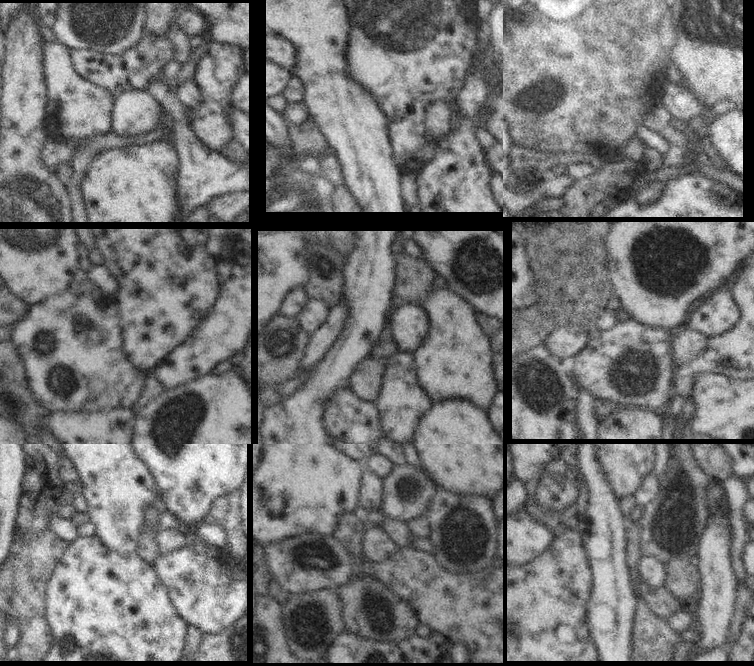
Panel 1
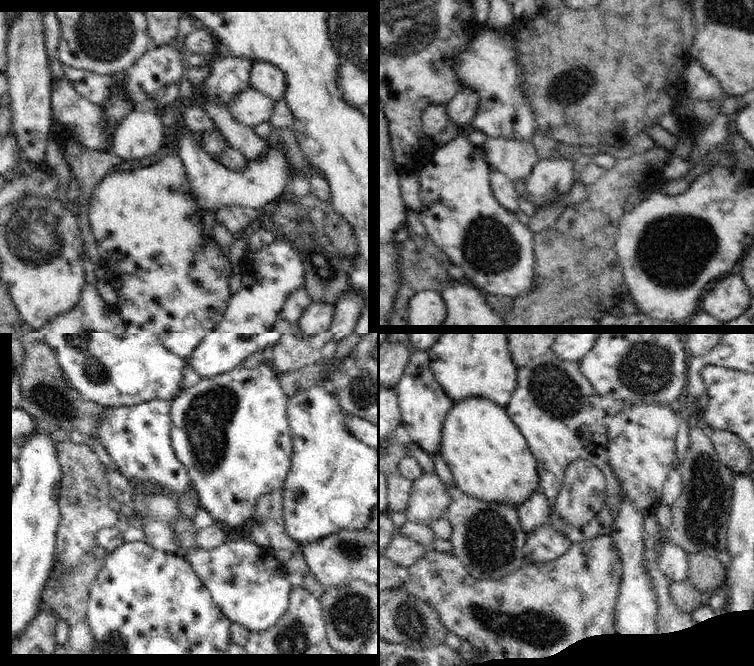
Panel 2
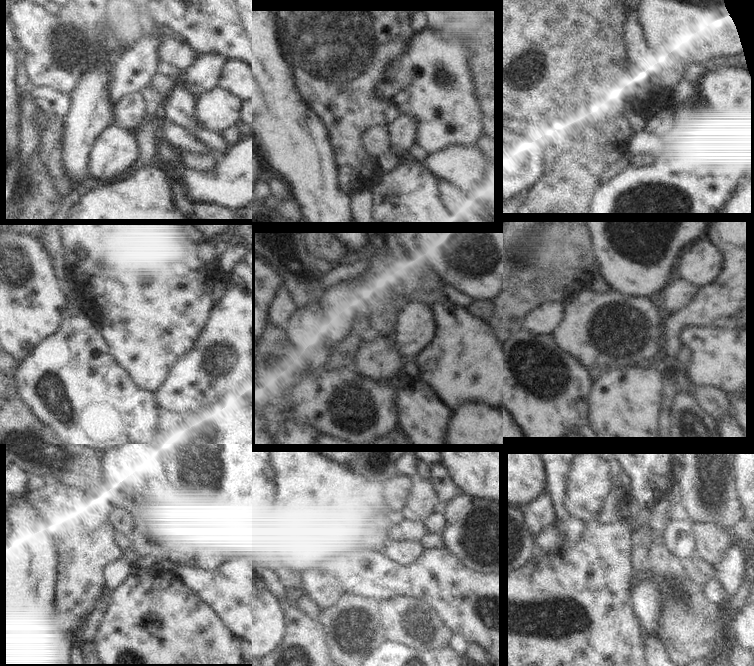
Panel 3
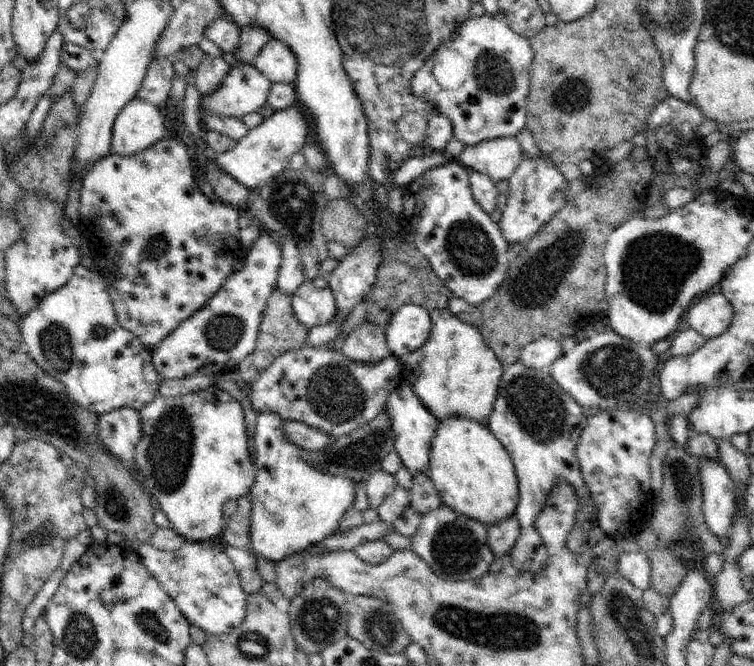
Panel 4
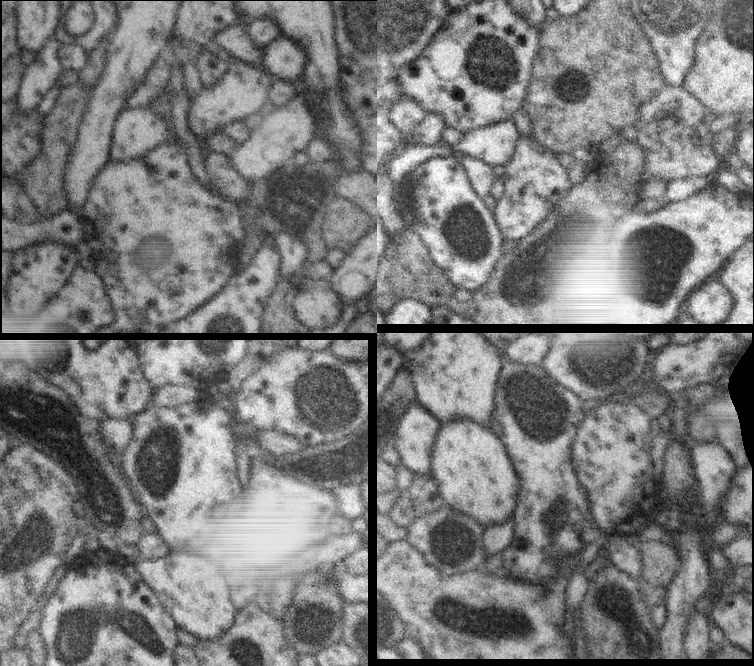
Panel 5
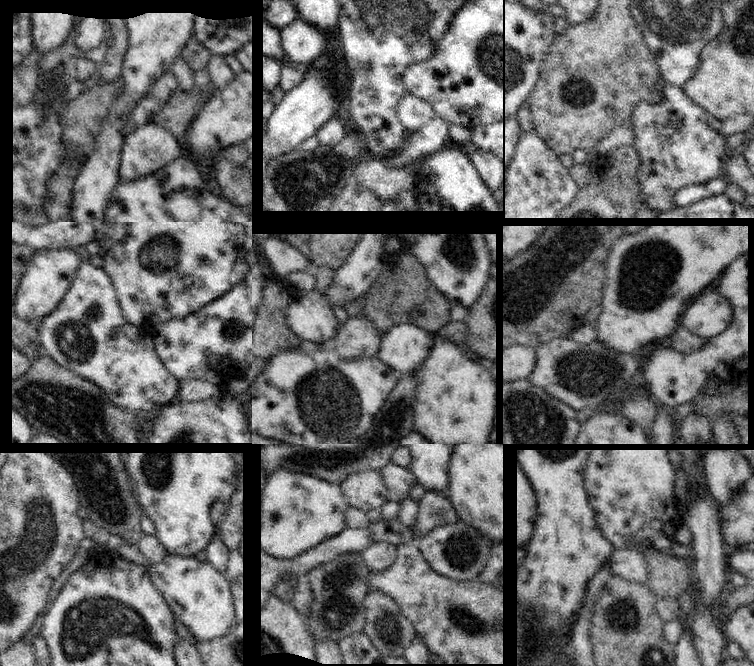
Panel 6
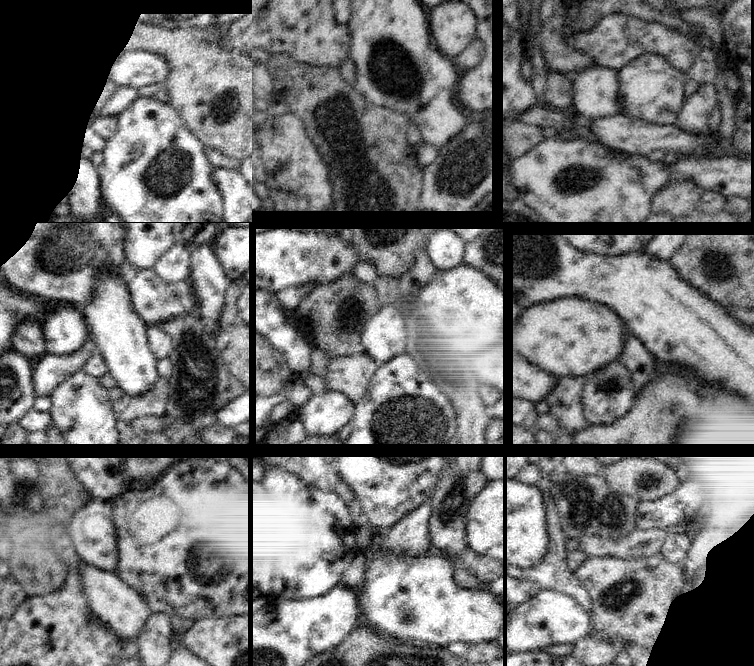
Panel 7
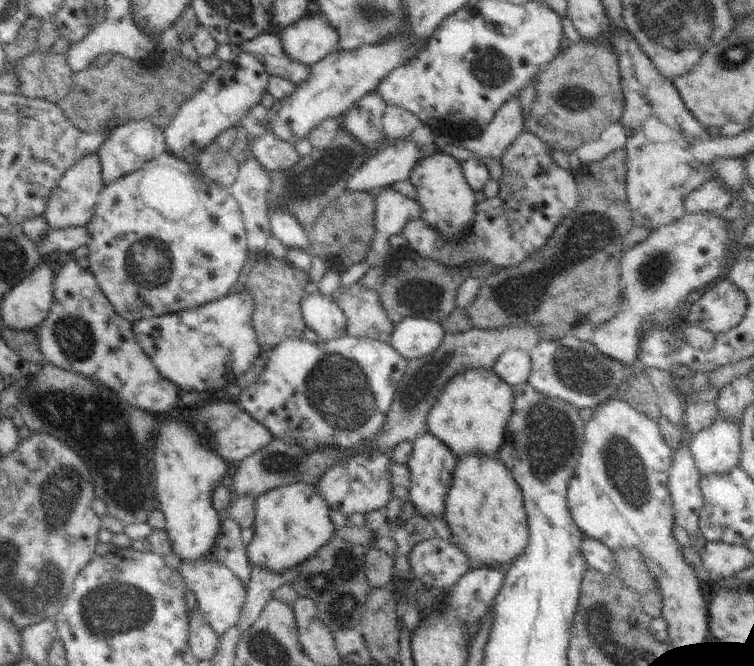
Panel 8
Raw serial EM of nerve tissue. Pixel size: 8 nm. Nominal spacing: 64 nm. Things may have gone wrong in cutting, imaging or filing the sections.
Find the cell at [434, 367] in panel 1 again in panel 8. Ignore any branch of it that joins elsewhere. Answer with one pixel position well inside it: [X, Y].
[471, 415]

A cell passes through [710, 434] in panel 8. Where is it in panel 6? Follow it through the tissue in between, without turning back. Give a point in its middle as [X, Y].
[724, 471]

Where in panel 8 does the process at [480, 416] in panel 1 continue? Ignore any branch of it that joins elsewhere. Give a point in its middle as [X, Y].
[485, 511]

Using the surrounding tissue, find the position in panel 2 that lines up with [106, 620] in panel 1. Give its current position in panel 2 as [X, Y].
[151, 623]

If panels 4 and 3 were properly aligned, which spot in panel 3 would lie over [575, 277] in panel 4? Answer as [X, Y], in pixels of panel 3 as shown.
[563, 241]

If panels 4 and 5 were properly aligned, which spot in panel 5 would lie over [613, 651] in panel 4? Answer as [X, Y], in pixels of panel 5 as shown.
[611, 643]

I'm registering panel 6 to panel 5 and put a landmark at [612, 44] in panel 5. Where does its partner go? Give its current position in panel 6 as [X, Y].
[616, 49]

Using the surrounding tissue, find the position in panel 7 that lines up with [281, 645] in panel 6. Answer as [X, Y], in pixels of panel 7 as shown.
[622, 585]

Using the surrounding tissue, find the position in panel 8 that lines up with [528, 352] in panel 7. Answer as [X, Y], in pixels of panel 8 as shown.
[453, 469]

